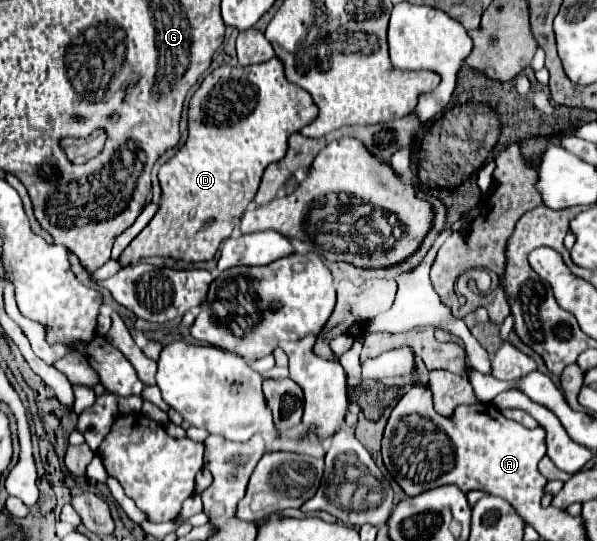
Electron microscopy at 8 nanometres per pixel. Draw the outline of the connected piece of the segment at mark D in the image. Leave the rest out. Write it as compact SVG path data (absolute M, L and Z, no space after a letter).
M272 57L260 65L248 67L218 67L214 69L190 99L188 107L188 141L178 149L178 153L168 159L158 173L162 187L162 199L152 221L138 233L138 237L124 249L118 263L128 267L144 257L172 257L188 263L210 261L220 243L230 237L236 221L246 211L248 203L254 199L260 177L270 163L276 163L286 153L286 141L294 131L314 121L318 107L314 105L308 91L298 85L290 85L284 77L282 61Z

